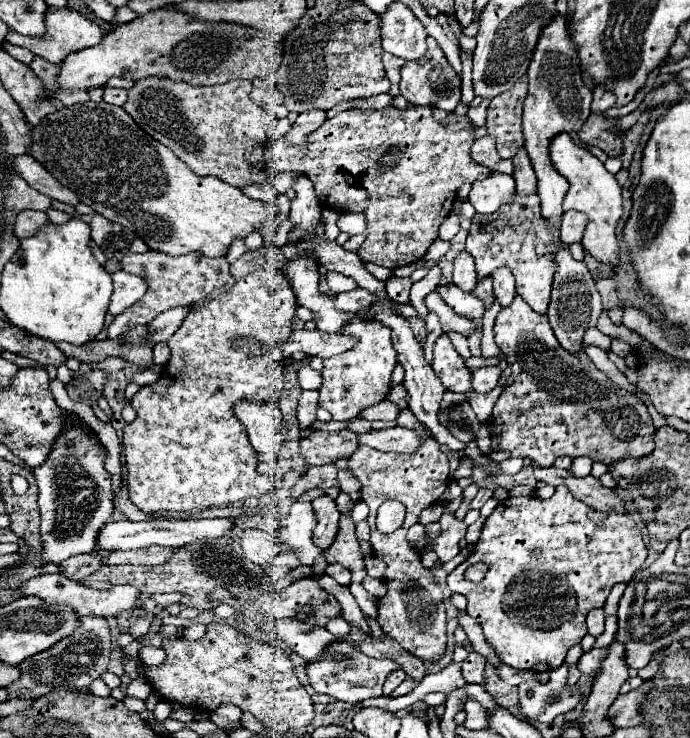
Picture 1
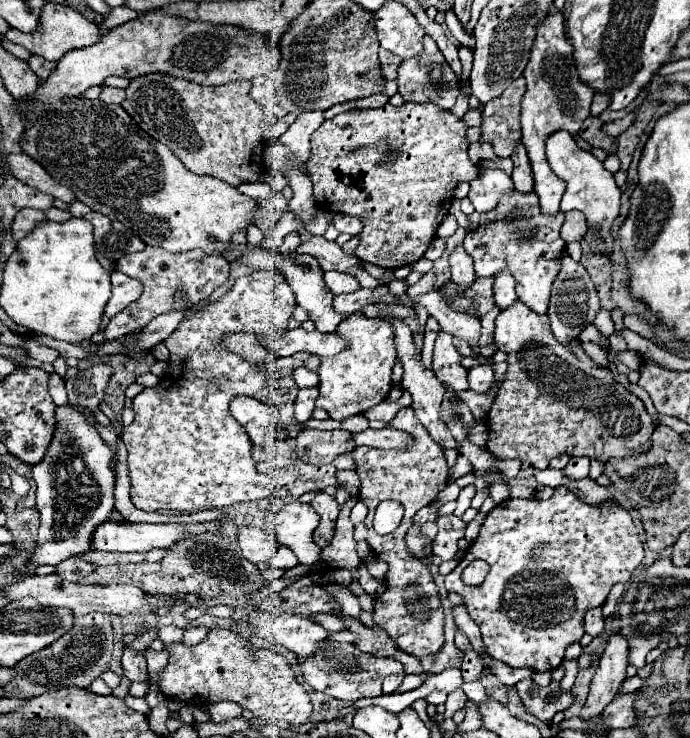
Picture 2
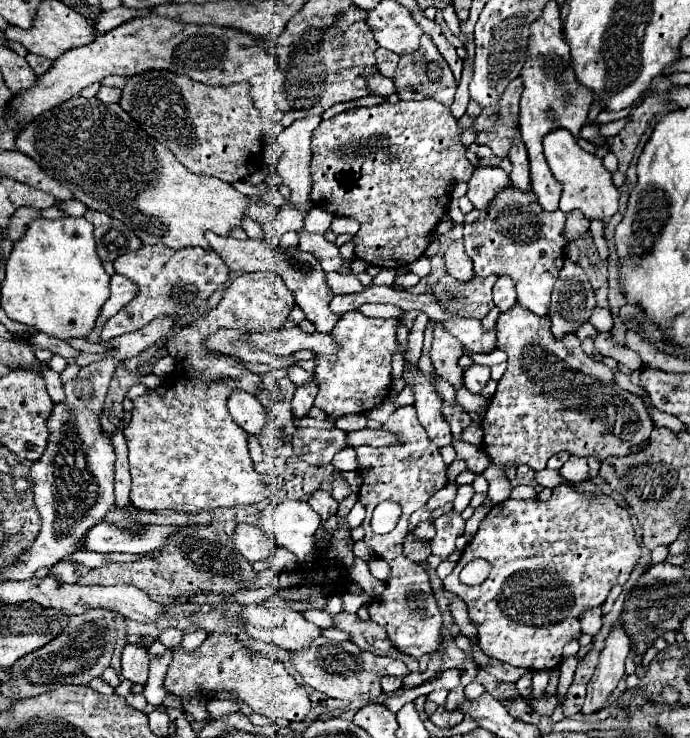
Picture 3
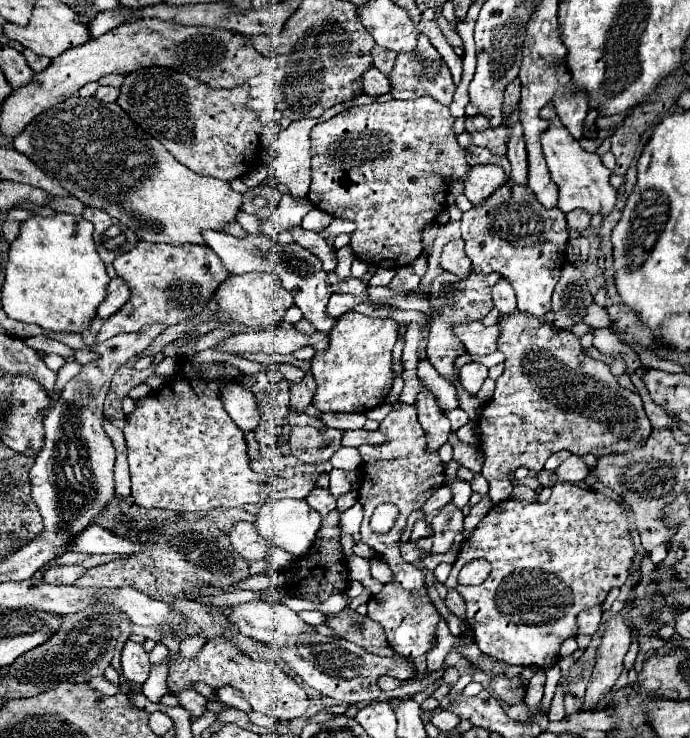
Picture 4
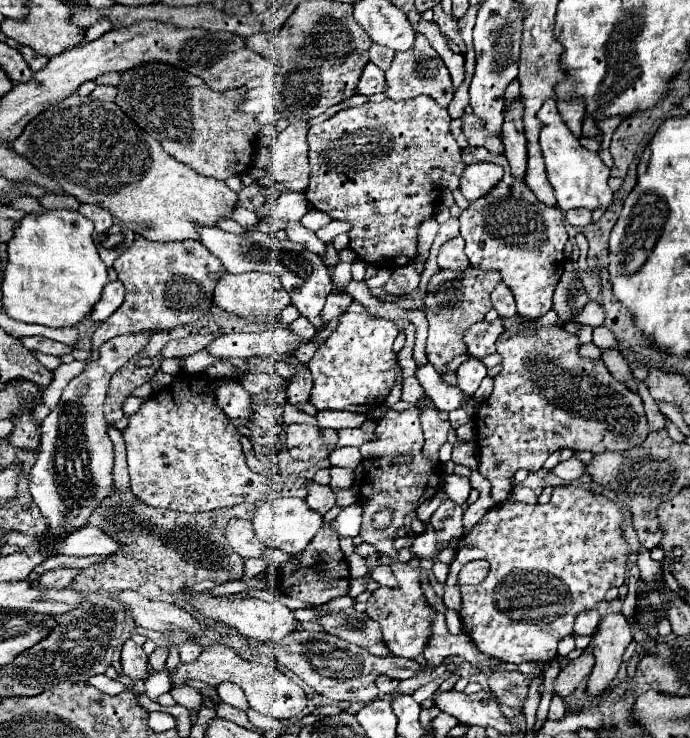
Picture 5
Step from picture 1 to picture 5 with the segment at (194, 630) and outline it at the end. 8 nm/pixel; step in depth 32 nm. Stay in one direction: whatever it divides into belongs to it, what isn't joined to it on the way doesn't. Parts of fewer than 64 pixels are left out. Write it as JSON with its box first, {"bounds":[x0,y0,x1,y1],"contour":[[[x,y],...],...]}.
{"bounds":[180,640,202,662],"contour":[[[188,640],[180,644],[180,660],[182,662],[194,662],[202,652],[202,644],[198,640]]]}

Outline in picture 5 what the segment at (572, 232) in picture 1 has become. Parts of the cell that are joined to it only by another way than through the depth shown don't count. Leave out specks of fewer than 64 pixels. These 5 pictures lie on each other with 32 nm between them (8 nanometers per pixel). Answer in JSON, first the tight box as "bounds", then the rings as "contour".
{"bounds":[566,208,592,228],"contour":[[[580,208],[580,210],[568,210],[566,212],[566,222],[572,224],[572,226],[578,226],[578,228],[584,228],[588,226],[592,220],[592,212],[588,212],[586,208]]]}

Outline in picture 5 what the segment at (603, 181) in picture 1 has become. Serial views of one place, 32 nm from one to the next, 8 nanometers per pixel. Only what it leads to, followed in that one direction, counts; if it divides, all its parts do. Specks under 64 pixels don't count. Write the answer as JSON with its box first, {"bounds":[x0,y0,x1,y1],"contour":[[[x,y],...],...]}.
{"bounds":[538,100,614,212],"contour":[[[548,100],[540,112],[538,120],[544,122],[544,128],[540,132],[540,148],[546,160],[546,172],[548,180],[556,192],[558,208],[560,210],[572,210],[572,208],[588,208],[590,212],[596,208],[610,208],[614,202],[614,192],[608,186],[610,168],[600,160],[596,152],[586,150],[578,138],[568,130],[566,124],[562,124],[562,118],[556,110],[554,100]]]}

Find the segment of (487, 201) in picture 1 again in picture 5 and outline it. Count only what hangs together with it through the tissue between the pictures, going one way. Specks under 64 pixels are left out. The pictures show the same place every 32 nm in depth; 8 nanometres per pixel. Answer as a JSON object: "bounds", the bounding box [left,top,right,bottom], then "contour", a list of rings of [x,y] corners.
{"bounds":[460,164,504,200],"contour":[[[470,164],[460,178],[460,190],[468,200],[486,196],[504,176],[504,170],[496,164]]]}

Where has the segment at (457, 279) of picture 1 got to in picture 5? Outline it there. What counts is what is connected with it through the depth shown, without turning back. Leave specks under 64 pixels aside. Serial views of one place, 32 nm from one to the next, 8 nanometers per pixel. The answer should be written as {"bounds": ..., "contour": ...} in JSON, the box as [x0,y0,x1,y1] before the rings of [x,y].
{"bounds":[438,236,470,272],"contour":[[[458,236],[454,240],[448,240],[438,254],[438,266],[446,268],[446,270],[456,270],[462,272],[466,268],[470,268],[470,260],[464,254],[464,238]]]}

